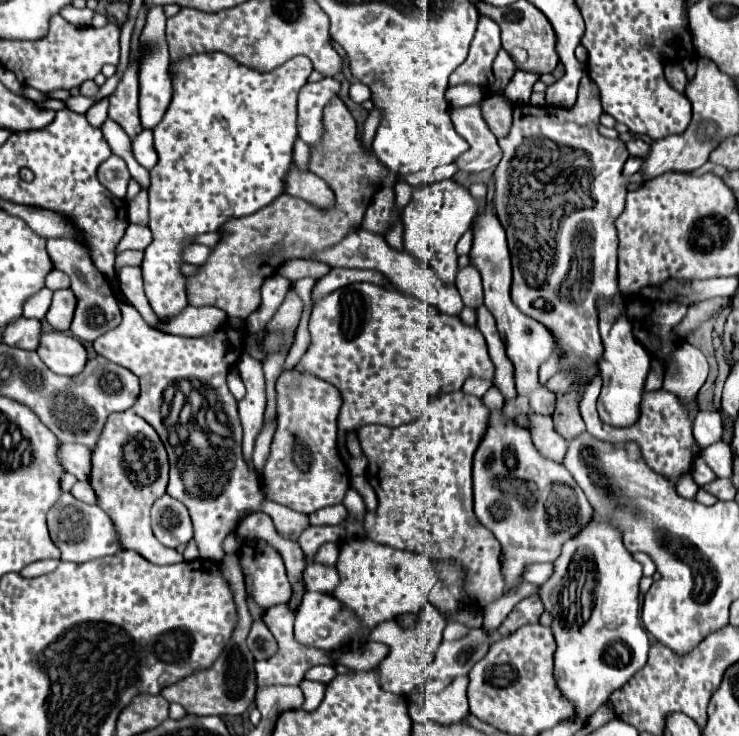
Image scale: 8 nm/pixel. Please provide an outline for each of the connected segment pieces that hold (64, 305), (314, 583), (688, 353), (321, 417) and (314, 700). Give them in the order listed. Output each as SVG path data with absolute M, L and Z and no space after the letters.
M56 290L54 298L52 298L52 306L46 314L48 324L54 330L68 330L72 316L74 316L74 308L76 308L76 298L72 294L72 290Z
M308 564L304 570L304 582L306 590L316 590L324 594L332 594L332 590L338 584L338 572L334 566L322 566L322 564Z
M684 342L674 350L674 358L668 365L662 388L666 388L666 392L674 392L678 400L682 400L682 404L692 404L706 376L706 356L688 342Z
M296 370L282 372L276 382L278 428L264 464L266 498L302 514L312 514L324 506L344 500L350 488L350 474L338 454L338 410L342 396L332 384Z
M302 680L300 682L300 688L304 692L304 704L300 706L302 710L316 710L324 698L324 690L326 686L320 684L320 682L310 682L310 680Z

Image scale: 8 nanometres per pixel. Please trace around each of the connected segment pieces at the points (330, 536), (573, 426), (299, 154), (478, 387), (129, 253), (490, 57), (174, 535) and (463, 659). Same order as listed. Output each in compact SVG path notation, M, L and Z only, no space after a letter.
M308 526L300 538L298 544L302 546L306 554L306 562L312 562L316 550L326 542L340 542L344 538L346 530L342 526Z
M566 392L566 396L556 396L554 424L556 432L562 434L566 440L586 430L578 412L578 396L582 396L582 392Z
M296 138L294 144L296 144L294 146L294 162L296 162L296 166L308 170L308 154L310 154L310 148L306 148L306 144L302 144L300 138Z
M470 378L470 380L466 380L466 384L462 386L462 390L464 390L466 394L474 394L474 396L482 398L482 396L484 396L484 392L486 392L490 386L492 386L492 382L490 382L490 380Z
M127 250L116 256L115 260L115 276L114 284L118 283L118 273L120 268L125 265L138 265L140 266L144 258L143 251Z
M480 16L478 32L472 40L470 54L452 74L450 74L450 86L456 84L478 84L482 88L490 88L495 82L492 64L496 54L500 50L500 28L488 20L486 16Z
M168 494L158 498L152 506L154 536L168 548L176 548L192 540L192 520L186 506Z
M472 628L464 638L454 642L442 642L436 650L436 658L430 668L430 678L446 680L466 676L470 668L486 656L490 648L490 638L482 628Z

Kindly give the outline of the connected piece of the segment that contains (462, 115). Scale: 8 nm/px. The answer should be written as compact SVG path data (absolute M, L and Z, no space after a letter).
M466 106L452 110L452 122L456 132L470 144L462 156L458 156L456 166L464 172L482 172L494 168L500 158L502 150L498 146L496 136L486 126L480 106Z

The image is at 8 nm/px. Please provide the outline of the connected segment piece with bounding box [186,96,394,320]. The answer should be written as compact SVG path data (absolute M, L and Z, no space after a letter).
M336 96L326 108L324 108L324 136L322 136L322 144L320 144L320 154L318 160L312 162L310 170L320 176L334 192L336 200L334 200L334 208L328 208L328 216L320 216L320 208L314 208L312 204L308 204L306 200L290 196L283 193L278 196L272 204L264 206L262 210L244 216L244 218L232 218L228 220L218 232L222 232L222 240L212 248L210 258L198 268L198 272L190 278L186 278L186 294L188 294L188 304L190 306L216 306L220 310L224 310L228 314L228 318L240 318L246 320L252 312L258 310L260 306L260 286L262 286L262 276L268 278L272 276L280 262L296 258L296 256L310 256L322 248L334 246L338 244L338 240L342 240L348 232L360 228L362 218L366 208L370 206L374 194L378 192L378 188L390 184L394 186L394 174L390 170L386 170L376 156L370 152L366 152L360 144L360 138L356 136L356 120L352 118L352 114L348 112L348 108L344 106L344 102Z

